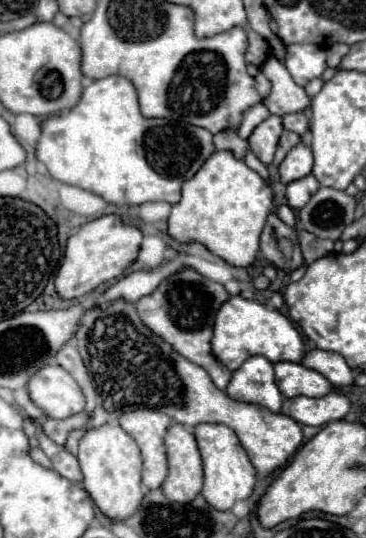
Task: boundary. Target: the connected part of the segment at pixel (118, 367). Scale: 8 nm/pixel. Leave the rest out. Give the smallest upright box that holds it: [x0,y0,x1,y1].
[41,301,303,475]

